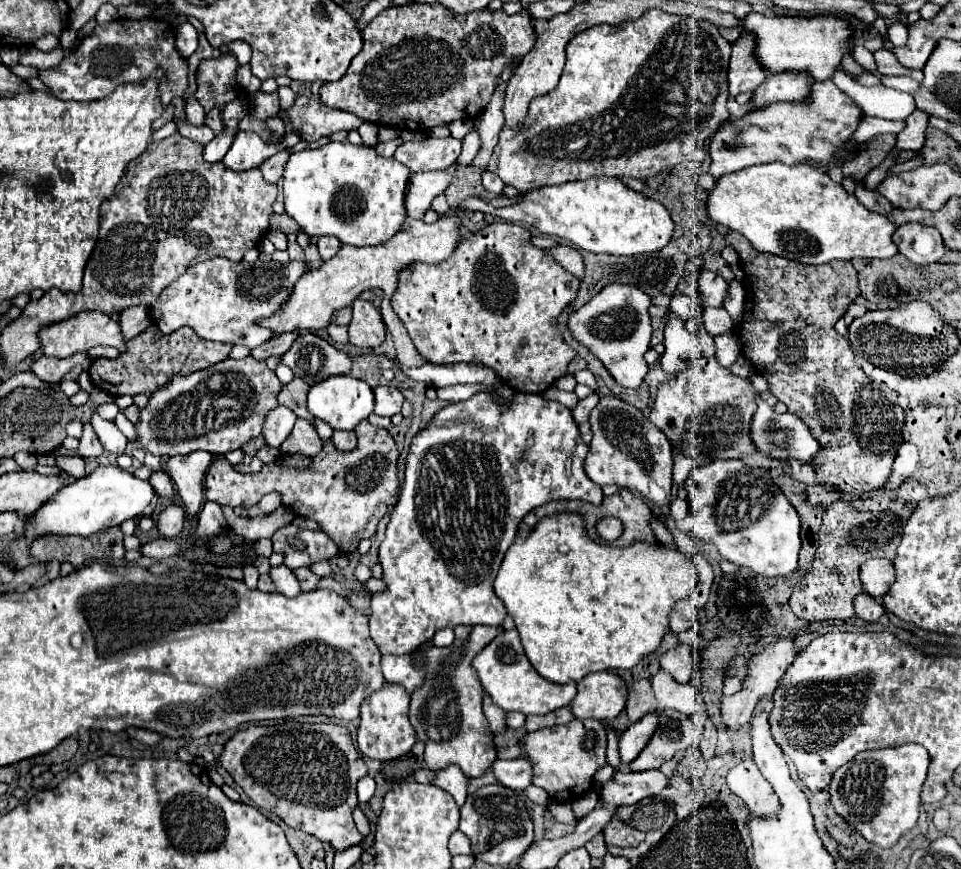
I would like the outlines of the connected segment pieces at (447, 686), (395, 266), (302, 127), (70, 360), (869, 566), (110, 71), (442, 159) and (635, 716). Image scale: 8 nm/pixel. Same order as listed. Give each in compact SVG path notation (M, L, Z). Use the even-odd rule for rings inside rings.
M475 625L467 639L455 639L449 647L433 645L423 653L427 661L427 675L423 687L411 695L409 719L417 731L417 739L425 743L427 769L439 771L449 765L457 765L469 777L481 777L497 759L493 733L491 729L489 733L483 729L489 727L489 721L481 709L483 687L471 667L471 661L495 639L499 631L501 627Z
M457 215L441 217L437 223L427 225L425 221L407 219L403 223L403 229L393 235L393 239L377 245L377 247L353 247L353 245L341 245L337 255L329 261L325 261L319 269L311 269L305 277L301 277L295 285L295 291L289 299L289 303L271 319L261 321L261 325L271 327L275 333L285 333L293 329L311 329L317 331L321 327L329 325L329 319L333 311L349 307L363 291L367 289L383 289L384 304L381 305L383 322L395 341L397 349L397 361L405 367L419 367L425 363L425 359L417 353L411 337L407 335L407 329L403 327L401 319L391 307L391 297L397 291L397 279L399 273L405 271L413 263L429 263L437 265L451 257L453 249L459 243L461 235L461 219Z
M297 97L295 105L285 113L295 133L307 143L313 143L325 135L331 135L343 129L345 131L357 129L363 123L353 113L325 107L317 97Z
M77 353L77 355L71 355L71 357L65 357L65 359L59 359L59 357L45 357L41 355L41 359L37 359L33 365L31 365L31 371L37 373L39 379L43 381L61 381L63 375L67 375L73 367L81 367L83 371L87 371L87 367L93 363L93 359L87 355L87 353Z
M869 559L861 565L863 589L873 597L883 597L895 581L895 567L889 559Z
M145 17L143 21L115 19L111 23L97 25L93 29L93 33L81 41L75 55L65 57L55 69L41 71L41 79L53 89L55 97L59 97L61 101L97 101L97 99L111 95L119 85L143 83L143 81L151 79L157 69L161 69L165 73L165 79L159 81L159 99L161 99L161 105L167 107L173 97L181 97L187 89L187 61L177 53L173 25L159 21L155 17Z
M429 137L425 143L403 143L395 151L395 159L411 171L433 171L449 167L461 153L461 139Z
M647 679L635 681L629 687L629 699L627 699L627 717L631 723L637 723L647 711L653 711L657 707L657 699L653 695L653 687Z

